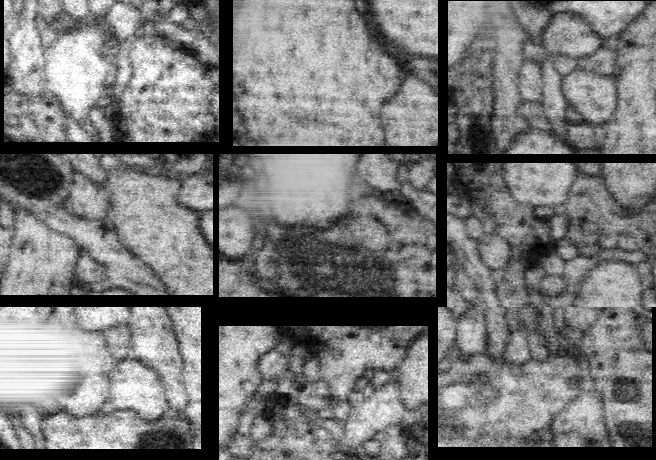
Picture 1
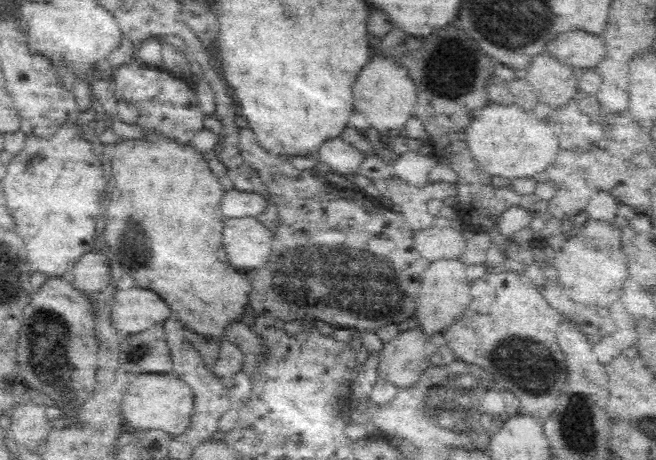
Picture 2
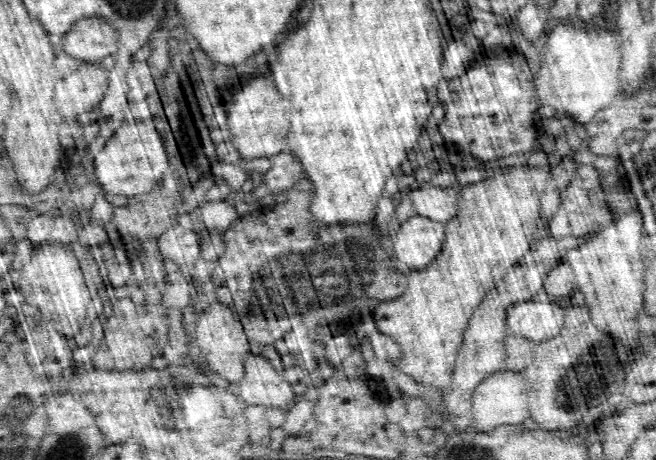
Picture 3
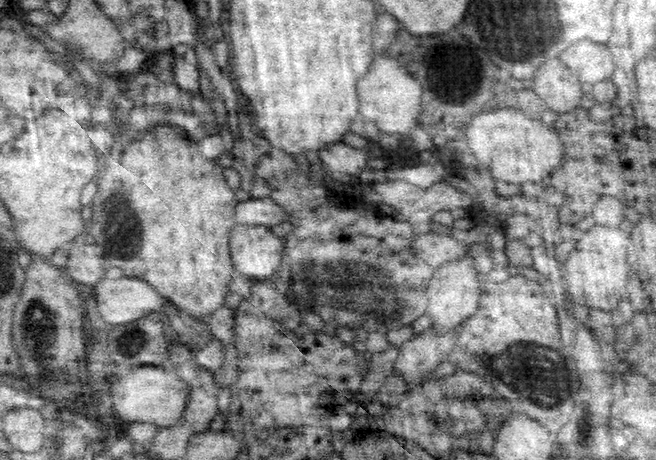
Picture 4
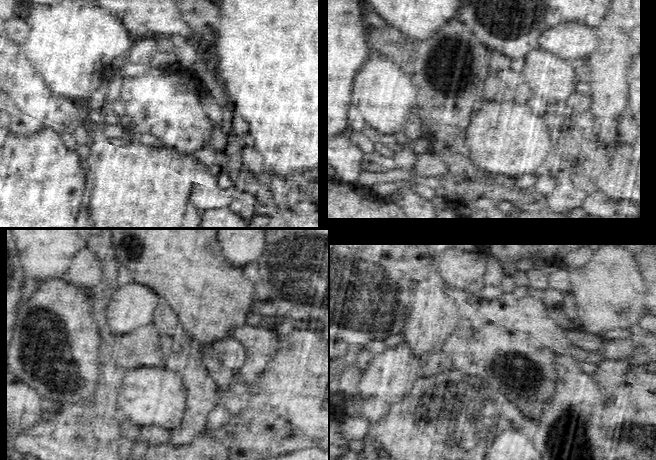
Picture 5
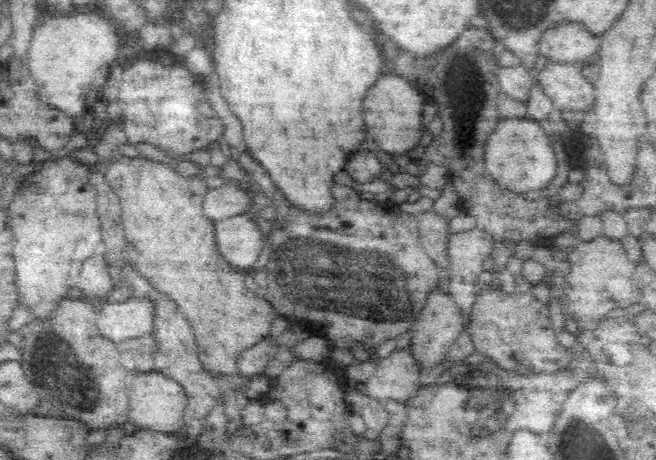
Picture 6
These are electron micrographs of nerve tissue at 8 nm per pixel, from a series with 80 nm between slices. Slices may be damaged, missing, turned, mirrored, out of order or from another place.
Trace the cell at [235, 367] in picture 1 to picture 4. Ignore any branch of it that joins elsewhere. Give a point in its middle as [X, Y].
[153, 209]

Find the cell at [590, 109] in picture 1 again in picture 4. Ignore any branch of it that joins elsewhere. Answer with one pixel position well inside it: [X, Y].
[559, 89]

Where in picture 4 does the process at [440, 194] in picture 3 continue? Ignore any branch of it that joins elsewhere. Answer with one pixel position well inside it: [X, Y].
[257, 213]

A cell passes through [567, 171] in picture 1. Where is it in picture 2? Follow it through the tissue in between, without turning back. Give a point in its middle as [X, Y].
[504, 140]

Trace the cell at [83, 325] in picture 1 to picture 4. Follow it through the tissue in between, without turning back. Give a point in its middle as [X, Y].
[121, 301]

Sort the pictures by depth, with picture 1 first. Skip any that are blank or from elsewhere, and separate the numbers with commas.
1, 3, 6, 5, 2, 4

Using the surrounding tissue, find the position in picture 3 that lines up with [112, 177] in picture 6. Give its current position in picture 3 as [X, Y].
[543, 177]

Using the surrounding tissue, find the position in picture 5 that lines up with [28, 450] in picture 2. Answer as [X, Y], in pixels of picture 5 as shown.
[23, 445]

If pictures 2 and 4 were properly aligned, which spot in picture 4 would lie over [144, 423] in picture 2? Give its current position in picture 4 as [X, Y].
[135, 414]

